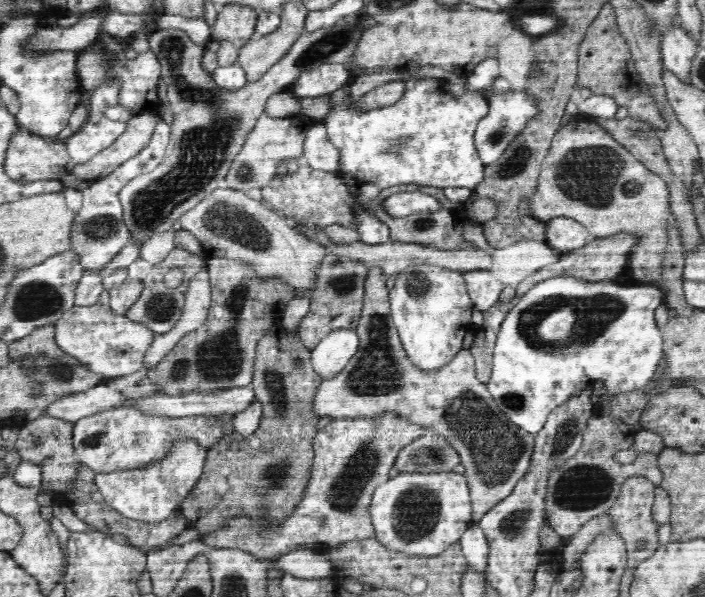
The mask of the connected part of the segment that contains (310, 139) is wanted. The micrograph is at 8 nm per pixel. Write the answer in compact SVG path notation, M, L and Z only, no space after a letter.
M318 123L304 132L302 163L312 169L336 174L339 164L339 152L327 138L326 127Z

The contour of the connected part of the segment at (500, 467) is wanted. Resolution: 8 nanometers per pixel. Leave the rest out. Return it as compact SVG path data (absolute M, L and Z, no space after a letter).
M376 265L369 268L365 280L363 309L356 328L360 340L358 350L338 376L328 380L322 379L319 382L311 398L311 410L314 410L319 418L329 416L332 420L378 418L388 412L395 412L400 418L420 428L426 428L429 434L438 434L446 438L461 457L464 466L463 475L468 480L470 500L473 503L472 524L478 524L483 513L504 500L518 482L530 472L537 436L512 424L506 416L499 413L488 387L476 376L474 355L469 349L463 348L455 353L447 364L440 365L438 369L422 369L408 357L391 317L389 289L386 282L388 276L384 275L382 268Z

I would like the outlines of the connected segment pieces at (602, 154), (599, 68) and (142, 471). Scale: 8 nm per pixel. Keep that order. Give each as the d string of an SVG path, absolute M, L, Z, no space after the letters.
M580 116L560 127L536 182L539 186L529 202L529 213L533 218L548 222L567 217L582 224L596 239L616 233L642 233L642 241L637 244L632 264L627 268L633 283L657 287L662 284L661 267L672 217L665 179L642 165L642 161L638 161L602 125Z
M608 2L599 10L598 16L588 27L584 40L579 44L576 91L590 88L593 96L612 96L618 106L624 106L628 110L627 116L664 130L666 122L661 119L658 107L649 95L647 84L634 69L628 43L619 31L614 7Z
M180 436L167 448L161 459L137 467L115 469L114 472L96 473L94 484L108 505L122 513L122 516L140 521L166 520L179 507L183 509L187 494L202 474L206 454L200 442Z

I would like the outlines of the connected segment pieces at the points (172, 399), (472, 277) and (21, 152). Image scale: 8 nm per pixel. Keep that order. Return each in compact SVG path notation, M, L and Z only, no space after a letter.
M252 385L244 387L232 387L216 394L188 394L188 395L166 395L159 392L154 396L142 396L142 398L134 398L134 400L126 400L126 404L130 407L136 407L142 413L156 415L161 417L189 417L189 416L213 416L214 413L239 413L247 409L251 402L255 400L255 392Z
M488 270L464 272L467 292L473 302L472 309L486 311L499 304L504 285Z
M20 129L16 132L6 151L5 170L14 181L26 182L26 184L43 181L60 181L66 175L71 174L76 162L72 153L66 148L66 141L58 141L52 136L35 136L28 131Z

